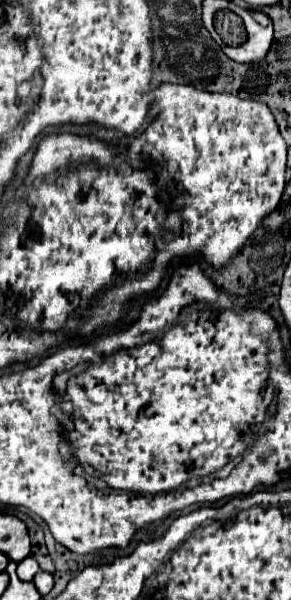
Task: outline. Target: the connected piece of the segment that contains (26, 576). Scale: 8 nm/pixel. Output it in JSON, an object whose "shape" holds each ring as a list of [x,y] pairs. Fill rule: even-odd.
{"shape":[[[28,556],[28,558],[24,558],[22,562],[18,562],[16,574],[18,574],[20,580],[30,582],[30,580],[34,580],[34,576],[36,576],[38,570],[40,570],[40,568],[38,568],[38,562],[36,562],[32,556]]]}

